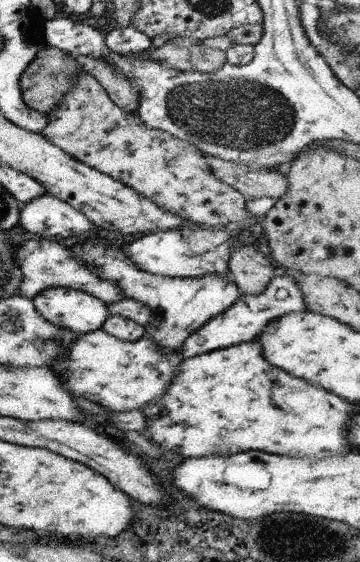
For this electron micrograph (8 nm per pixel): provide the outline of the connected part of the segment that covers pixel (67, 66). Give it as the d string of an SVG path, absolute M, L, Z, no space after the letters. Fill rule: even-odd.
M44 45L38 51L36 58L28 65L28 68L21 74L20 90L22 100L34 110L48 115L49 112L59 105L67 90L75 83L77 74L82 70L75 61L74 56L59 48Z

